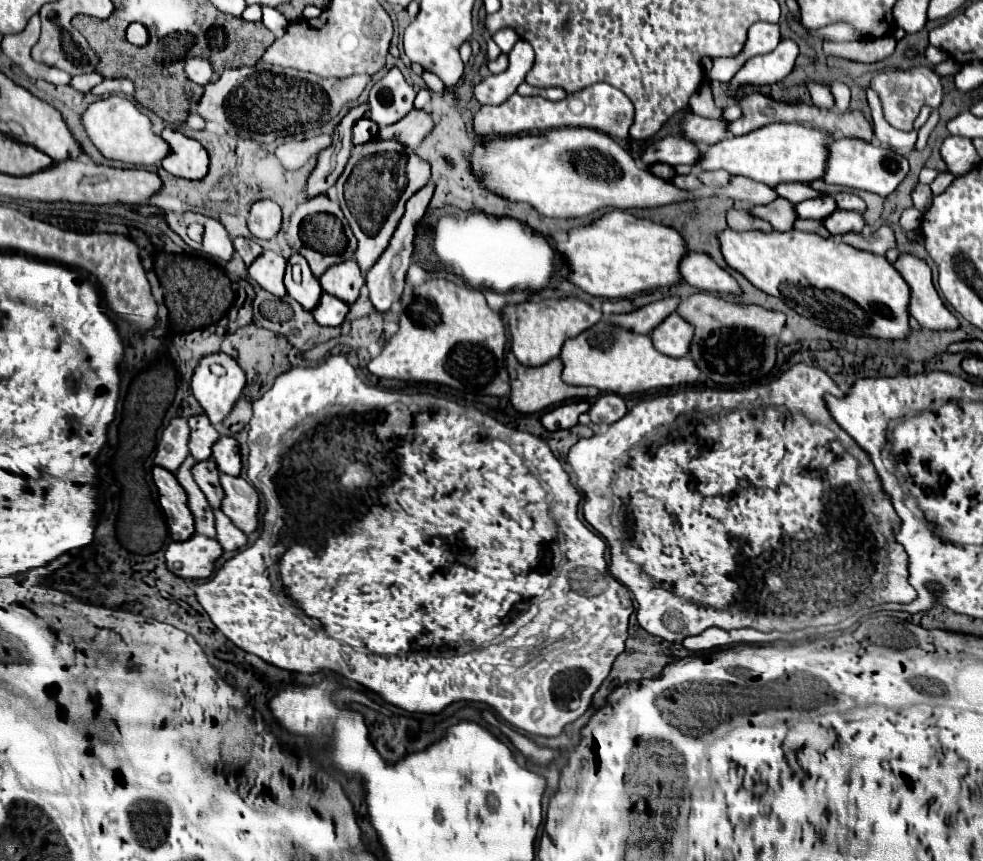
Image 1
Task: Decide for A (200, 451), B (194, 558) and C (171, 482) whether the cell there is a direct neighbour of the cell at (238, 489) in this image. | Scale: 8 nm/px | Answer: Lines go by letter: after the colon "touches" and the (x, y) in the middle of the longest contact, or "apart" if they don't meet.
A: apart
B: apart
C: apart

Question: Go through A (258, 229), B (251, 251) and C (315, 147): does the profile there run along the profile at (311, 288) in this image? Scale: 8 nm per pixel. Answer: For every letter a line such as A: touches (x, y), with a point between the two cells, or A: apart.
A: apart
B: apart
C: apart

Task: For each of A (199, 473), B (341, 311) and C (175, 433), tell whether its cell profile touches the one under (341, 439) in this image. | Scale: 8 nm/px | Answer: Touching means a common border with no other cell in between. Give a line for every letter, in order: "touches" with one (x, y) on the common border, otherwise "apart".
A: apart
B: apart
C: apart

